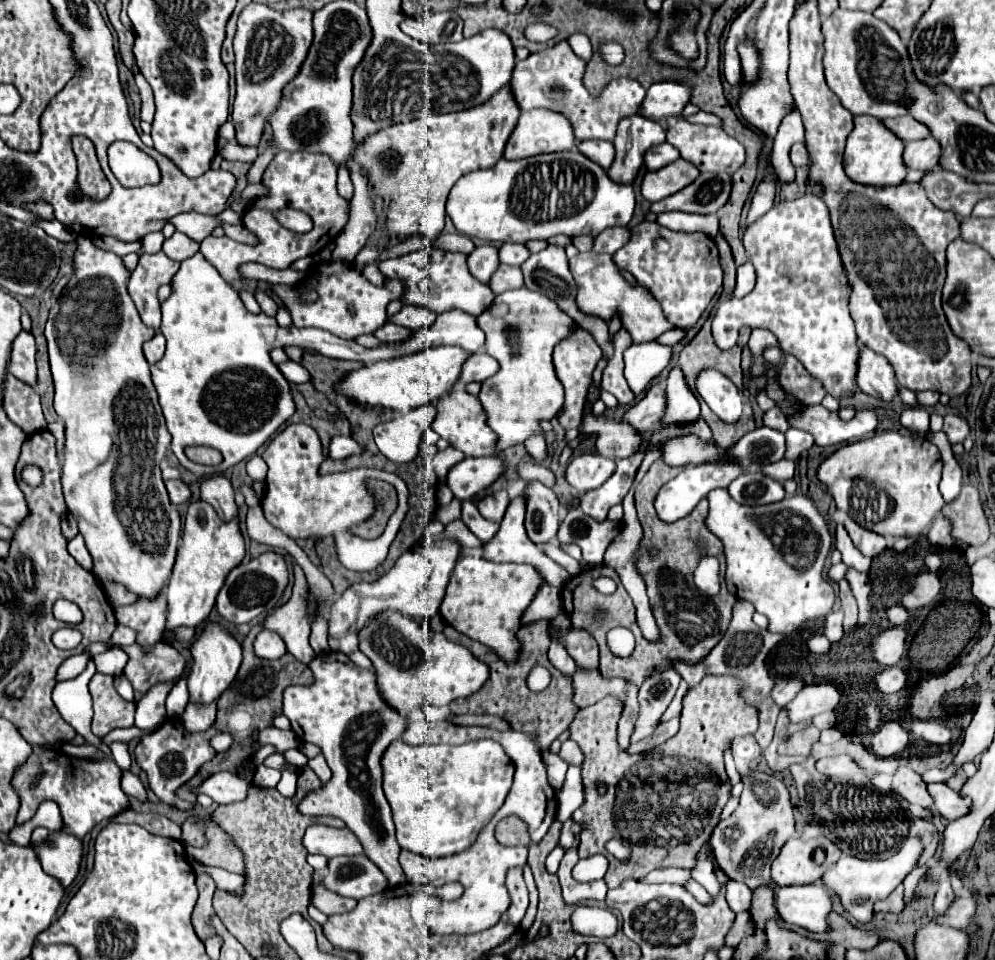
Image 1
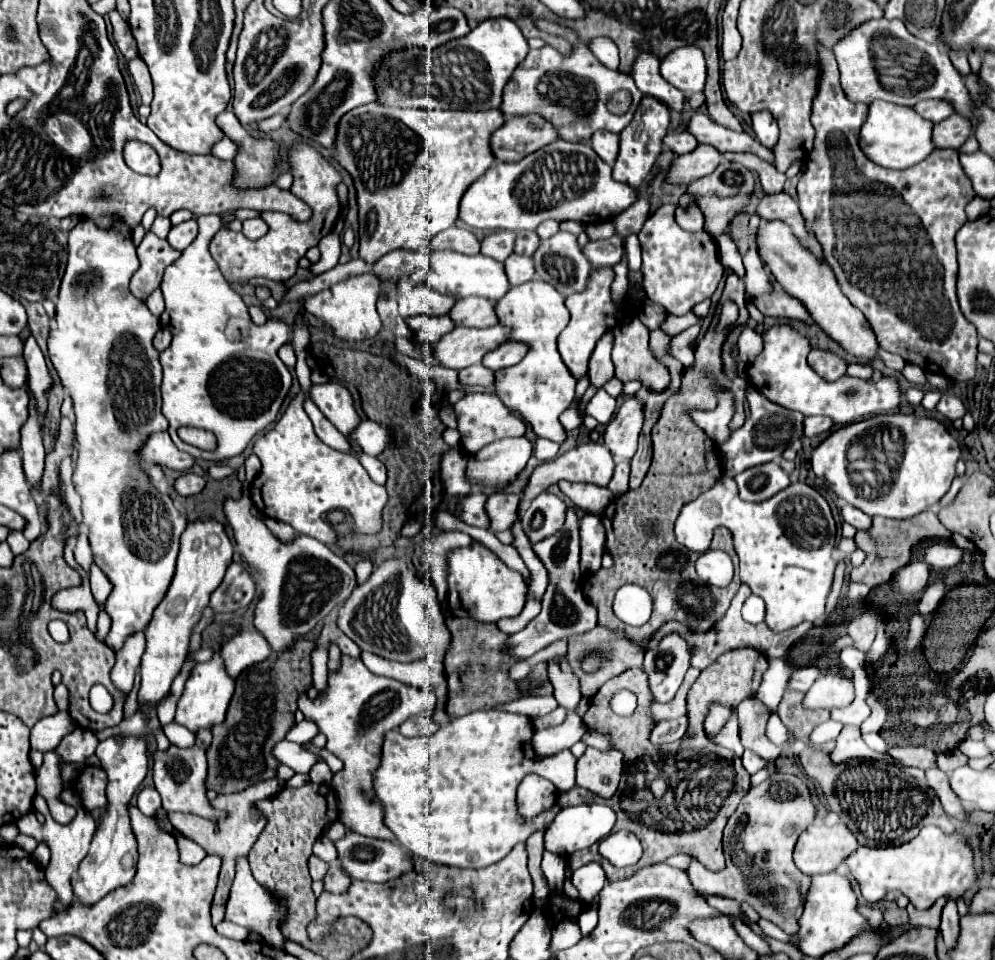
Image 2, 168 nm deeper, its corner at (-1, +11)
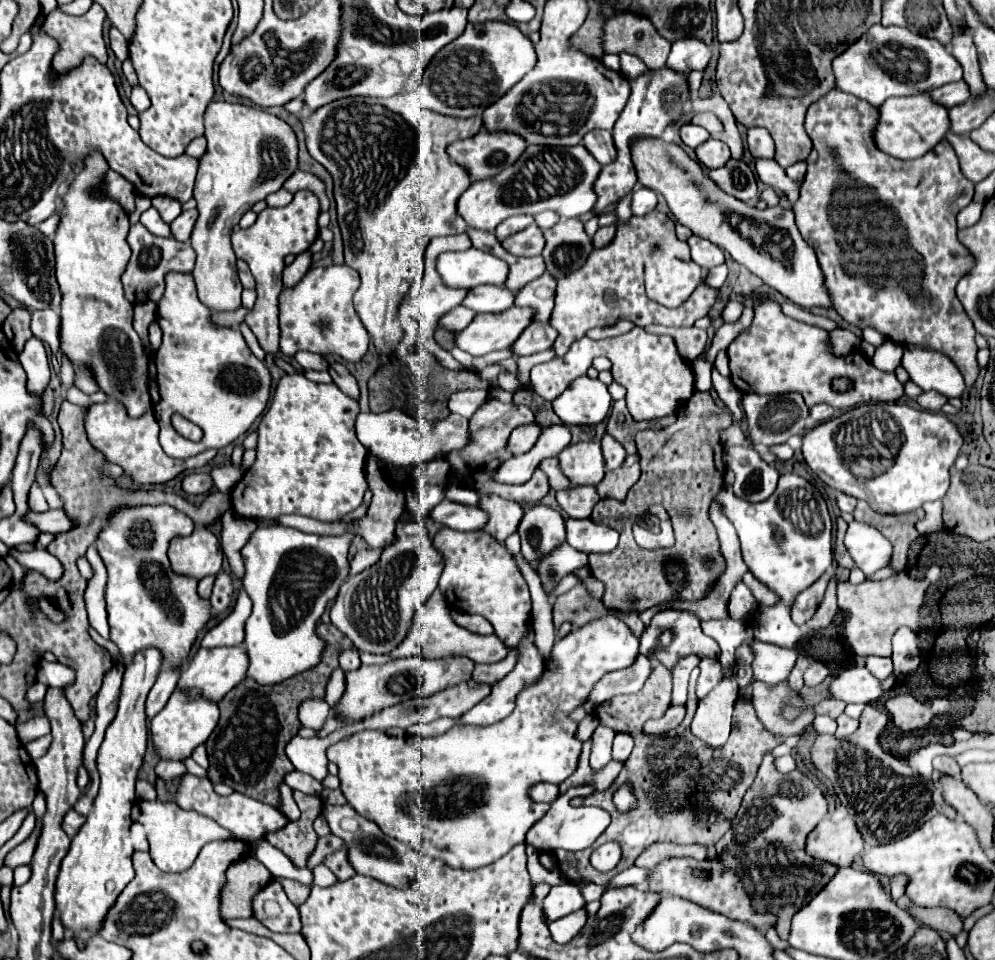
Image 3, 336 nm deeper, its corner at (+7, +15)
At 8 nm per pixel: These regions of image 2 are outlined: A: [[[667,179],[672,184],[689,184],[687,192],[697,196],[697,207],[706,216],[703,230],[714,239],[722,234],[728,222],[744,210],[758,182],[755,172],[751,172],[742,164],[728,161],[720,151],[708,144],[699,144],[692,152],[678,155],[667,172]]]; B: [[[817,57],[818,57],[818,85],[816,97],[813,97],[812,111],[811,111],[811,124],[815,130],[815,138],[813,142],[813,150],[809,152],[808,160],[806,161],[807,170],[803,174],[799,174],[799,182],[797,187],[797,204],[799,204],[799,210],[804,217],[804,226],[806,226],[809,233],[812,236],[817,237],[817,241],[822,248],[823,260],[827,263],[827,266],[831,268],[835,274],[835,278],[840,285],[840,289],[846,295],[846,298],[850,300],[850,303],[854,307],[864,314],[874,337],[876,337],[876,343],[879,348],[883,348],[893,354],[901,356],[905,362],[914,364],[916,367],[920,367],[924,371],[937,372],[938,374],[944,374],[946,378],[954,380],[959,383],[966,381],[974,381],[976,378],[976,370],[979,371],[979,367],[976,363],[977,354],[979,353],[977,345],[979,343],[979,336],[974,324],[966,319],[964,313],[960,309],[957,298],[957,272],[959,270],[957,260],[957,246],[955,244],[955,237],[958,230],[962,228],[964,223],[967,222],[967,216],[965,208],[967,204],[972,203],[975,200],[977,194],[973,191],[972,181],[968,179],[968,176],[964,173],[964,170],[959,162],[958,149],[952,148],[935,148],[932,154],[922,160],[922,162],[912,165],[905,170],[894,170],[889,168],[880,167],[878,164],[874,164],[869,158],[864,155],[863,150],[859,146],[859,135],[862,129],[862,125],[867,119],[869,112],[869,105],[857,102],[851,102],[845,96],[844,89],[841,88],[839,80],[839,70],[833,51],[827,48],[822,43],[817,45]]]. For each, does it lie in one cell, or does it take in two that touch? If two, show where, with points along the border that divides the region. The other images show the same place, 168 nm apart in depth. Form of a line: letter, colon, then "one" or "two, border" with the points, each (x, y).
A: two, border (724, 158), (710, 173), (688, 183)
B: one

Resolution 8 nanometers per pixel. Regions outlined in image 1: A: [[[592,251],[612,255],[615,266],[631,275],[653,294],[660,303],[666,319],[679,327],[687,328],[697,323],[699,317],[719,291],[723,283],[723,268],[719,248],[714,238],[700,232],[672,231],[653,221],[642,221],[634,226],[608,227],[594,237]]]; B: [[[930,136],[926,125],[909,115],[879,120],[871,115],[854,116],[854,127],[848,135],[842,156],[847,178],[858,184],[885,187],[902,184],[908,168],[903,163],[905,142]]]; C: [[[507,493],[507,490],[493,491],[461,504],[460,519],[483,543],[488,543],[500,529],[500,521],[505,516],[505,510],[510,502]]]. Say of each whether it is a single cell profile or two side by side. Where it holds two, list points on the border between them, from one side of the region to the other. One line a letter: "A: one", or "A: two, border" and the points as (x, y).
A: two, border (629, 226), (628, 239), (612, 256)
B: two, border (882, 120), (892, 132), (904, 142)
C: two, border (475, 500), (474, 504), (482, 516), (488, 520), (499, 522)

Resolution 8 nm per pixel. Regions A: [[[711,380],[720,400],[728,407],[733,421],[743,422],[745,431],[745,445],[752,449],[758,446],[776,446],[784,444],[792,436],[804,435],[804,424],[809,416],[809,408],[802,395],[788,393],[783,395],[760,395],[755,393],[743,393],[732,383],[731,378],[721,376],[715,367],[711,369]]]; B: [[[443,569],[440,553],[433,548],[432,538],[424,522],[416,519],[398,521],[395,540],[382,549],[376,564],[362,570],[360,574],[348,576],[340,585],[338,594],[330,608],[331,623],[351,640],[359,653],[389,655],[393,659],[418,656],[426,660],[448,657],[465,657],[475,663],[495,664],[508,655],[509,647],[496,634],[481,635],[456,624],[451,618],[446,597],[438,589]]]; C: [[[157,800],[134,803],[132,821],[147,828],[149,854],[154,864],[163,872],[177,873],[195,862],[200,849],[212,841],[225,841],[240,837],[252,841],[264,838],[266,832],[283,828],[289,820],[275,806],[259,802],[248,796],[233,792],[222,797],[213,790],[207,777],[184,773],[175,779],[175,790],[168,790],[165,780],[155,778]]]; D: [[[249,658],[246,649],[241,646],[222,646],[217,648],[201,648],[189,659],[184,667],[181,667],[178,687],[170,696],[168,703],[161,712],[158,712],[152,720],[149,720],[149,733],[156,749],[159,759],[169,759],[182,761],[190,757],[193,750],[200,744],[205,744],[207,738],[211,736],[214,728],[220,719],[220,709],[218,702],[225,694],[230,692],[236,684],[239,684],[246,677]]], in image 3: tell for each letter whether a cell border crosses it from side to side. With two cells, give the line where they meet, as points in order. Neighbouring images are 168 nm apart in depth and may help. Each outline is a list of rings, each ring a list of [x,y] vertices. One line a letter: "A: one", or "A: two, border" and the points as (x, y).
A: two, border (743, 393), (740, 397), (743, 421)
B: two, border (436, 586), (429, 598), (415, 614), (404, 639), (389, 655)
C: two, border (157, 799), (165, 802), (171, 800), (179, 807), (206, 815), (227, 829), (234, 838)
D: two, border (178, 687), (197, 687), (217, 703)

